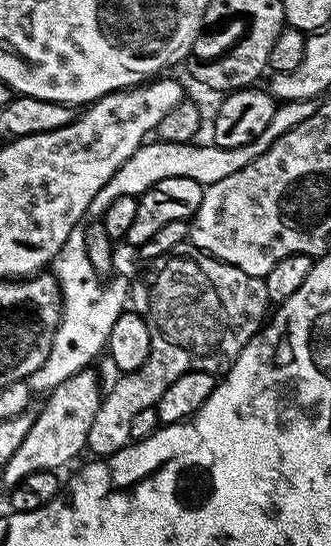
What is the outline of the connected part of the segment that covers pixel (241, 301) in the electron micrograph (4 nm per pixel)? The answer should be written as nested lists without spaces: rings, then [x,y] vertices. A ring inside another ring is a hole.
[[[192,245],[174,247],[146,267],[137,280],[132,280],[131,307],[144,316],[150,330],[150,355],[141,368],[122,374],[117,384],[104,392],[99,413],[87,432],[87,448],[97,457],[128,447],[131,420],[141,410],[156,407],[167,385],[183,373],[228,371],[271,311],[264,279],[251,277]]]

